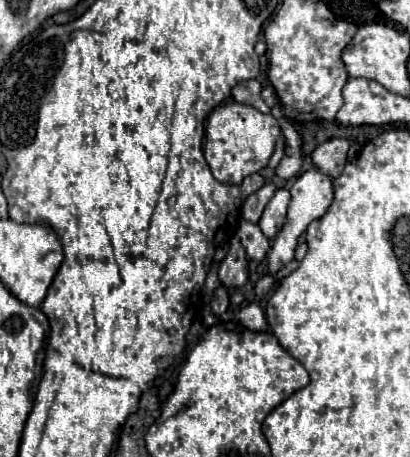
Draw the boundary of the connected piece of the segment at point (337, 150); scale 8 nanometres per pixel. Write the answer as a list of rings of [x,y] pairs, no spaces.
[[[333,138],[315,148],[315,152],[311,154],[313,166],[323,174],[327,174],[329,178],[337,178],[345,168],[347,150],[349,150],[349,140]]]

